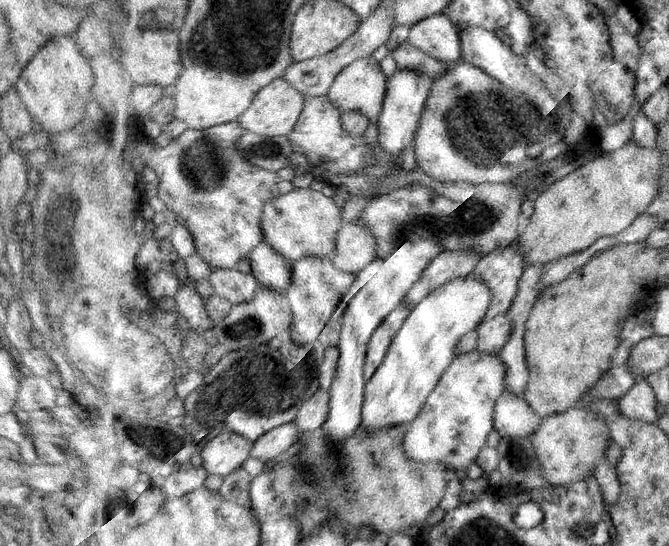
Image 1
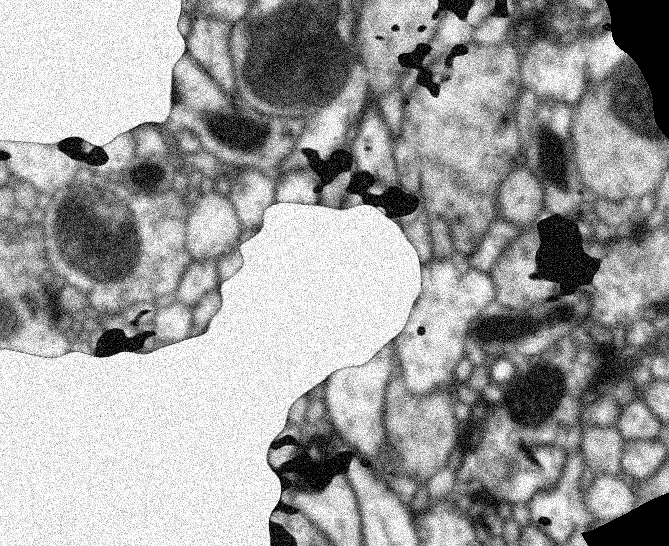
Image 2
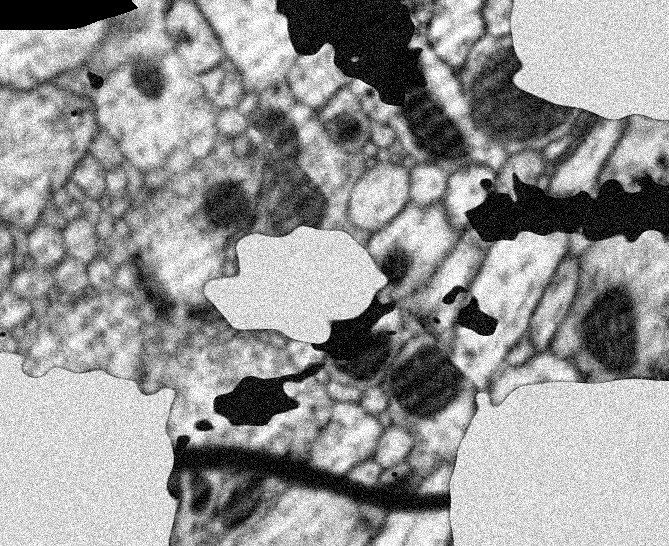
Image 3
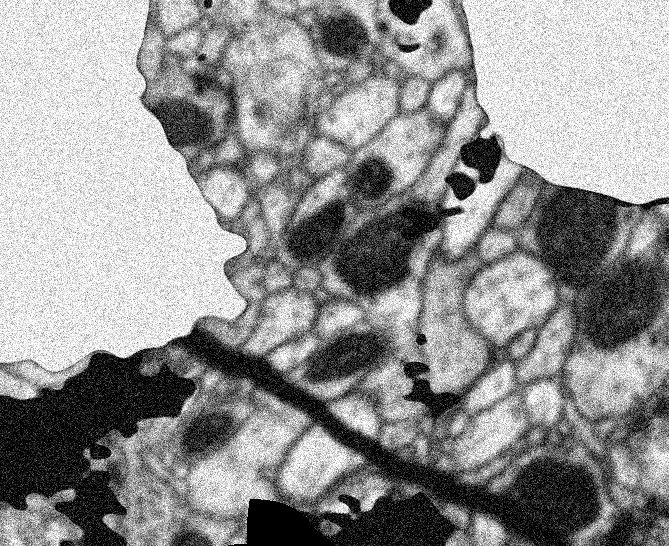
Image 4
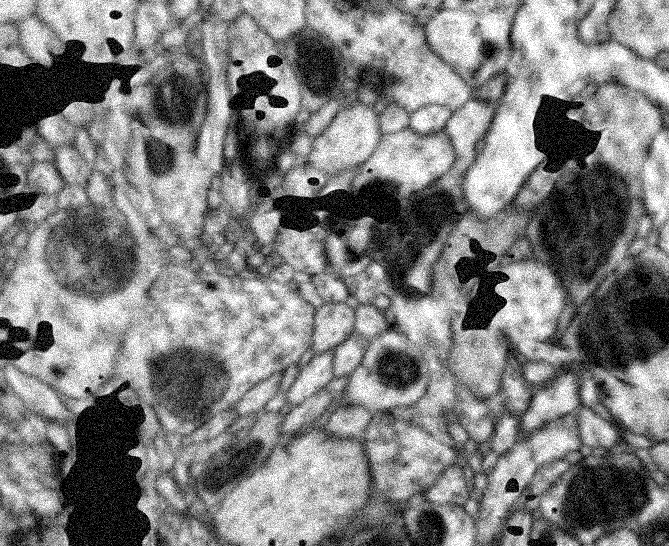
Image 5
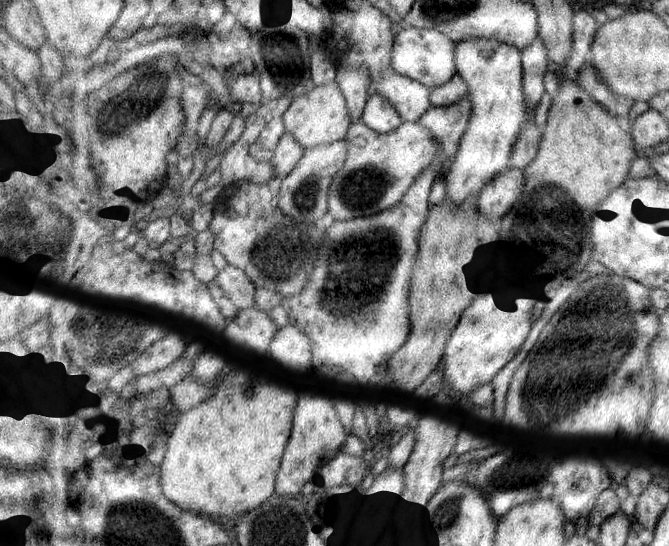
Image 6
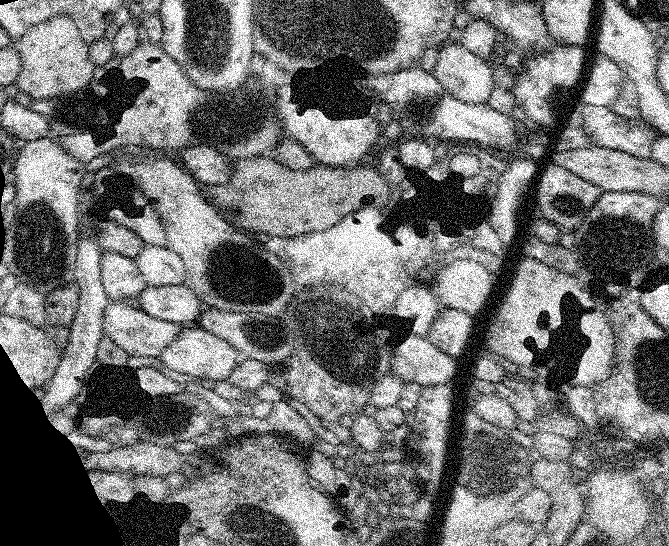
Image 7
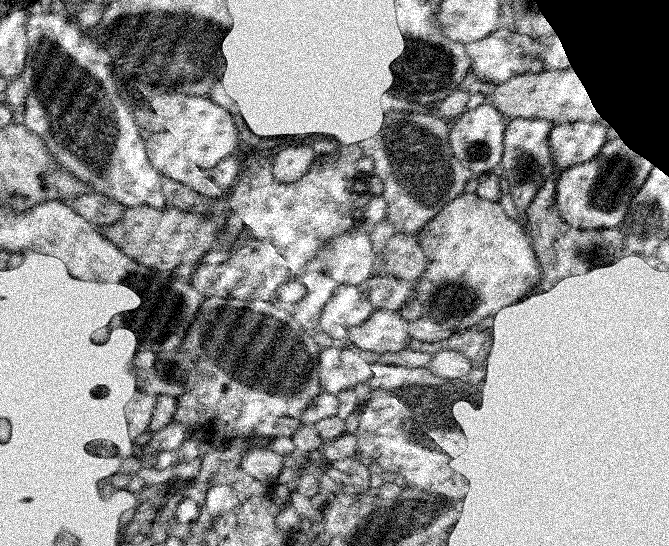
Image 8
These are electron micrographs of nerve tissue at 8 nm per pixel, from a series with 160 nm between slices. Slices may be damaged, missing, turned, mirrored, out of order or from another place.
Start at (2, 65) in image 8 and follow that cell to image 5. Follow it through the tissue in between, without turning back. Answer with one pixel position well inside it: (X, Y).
(549, 68)

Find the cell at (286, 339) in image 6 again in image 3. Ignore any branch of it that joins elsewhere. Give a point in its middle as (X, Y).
(397, 443)

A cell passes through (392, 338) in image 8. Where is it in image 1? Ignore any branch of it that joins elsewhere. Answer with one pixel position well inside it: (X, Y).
(226, 453)

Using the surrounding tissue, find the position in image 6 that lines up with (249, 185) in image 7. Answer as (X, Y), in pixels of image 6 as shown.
(475, 218)

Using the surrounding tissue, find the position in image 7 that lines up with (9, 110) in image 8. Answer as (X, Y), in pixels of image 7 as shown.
(147, 24)

